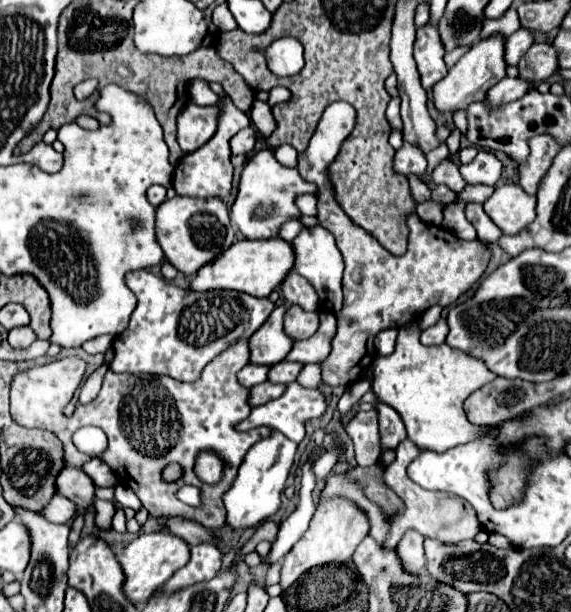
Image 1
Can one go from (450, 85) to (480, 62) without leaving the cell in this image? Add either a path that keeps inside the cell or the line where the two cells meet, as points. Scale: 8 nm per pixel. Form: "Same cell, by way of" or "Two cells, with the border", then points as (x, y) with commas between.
Same cell, by way of (479, 72)

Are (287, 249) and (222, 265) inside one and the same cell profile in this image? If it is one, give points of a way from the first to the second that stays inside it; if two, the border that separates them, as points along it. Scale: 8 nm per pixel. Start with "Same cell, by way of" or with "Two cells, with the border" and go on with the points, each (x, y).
Same cell, by way of (261, 252)

